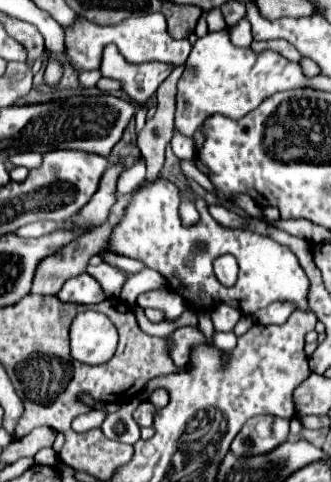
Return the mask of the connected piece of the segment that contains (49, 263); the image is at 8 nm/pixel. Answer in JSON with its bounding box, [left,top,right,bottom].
[31,189,137,295]

